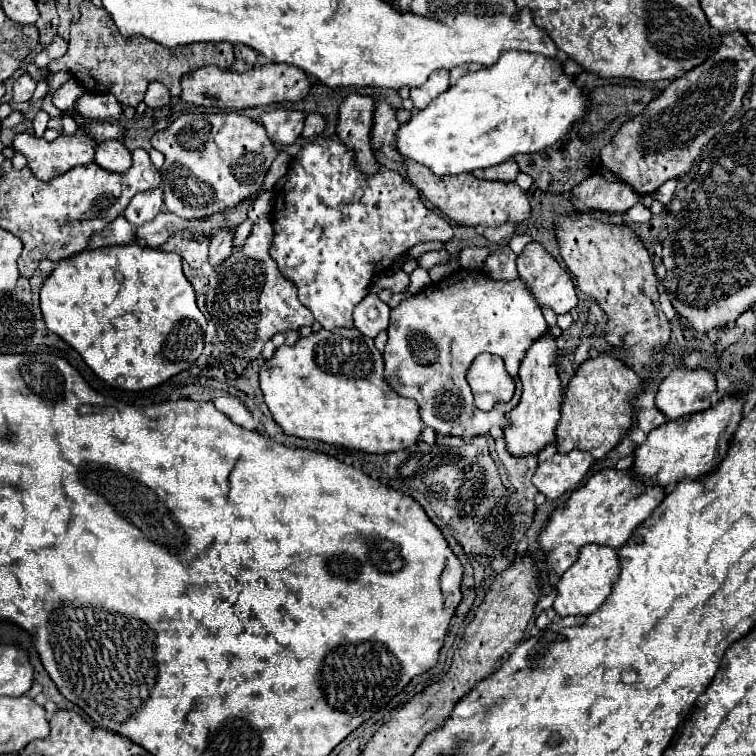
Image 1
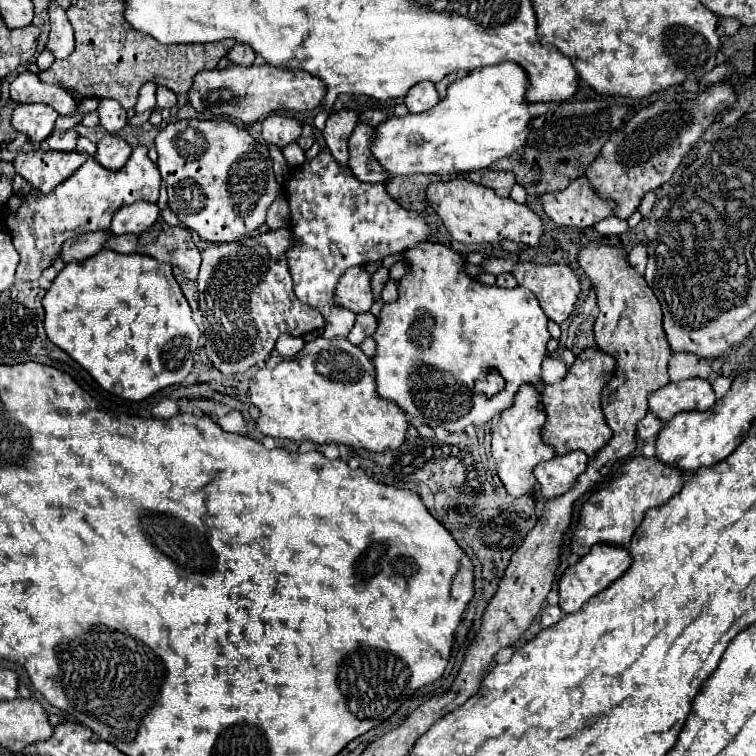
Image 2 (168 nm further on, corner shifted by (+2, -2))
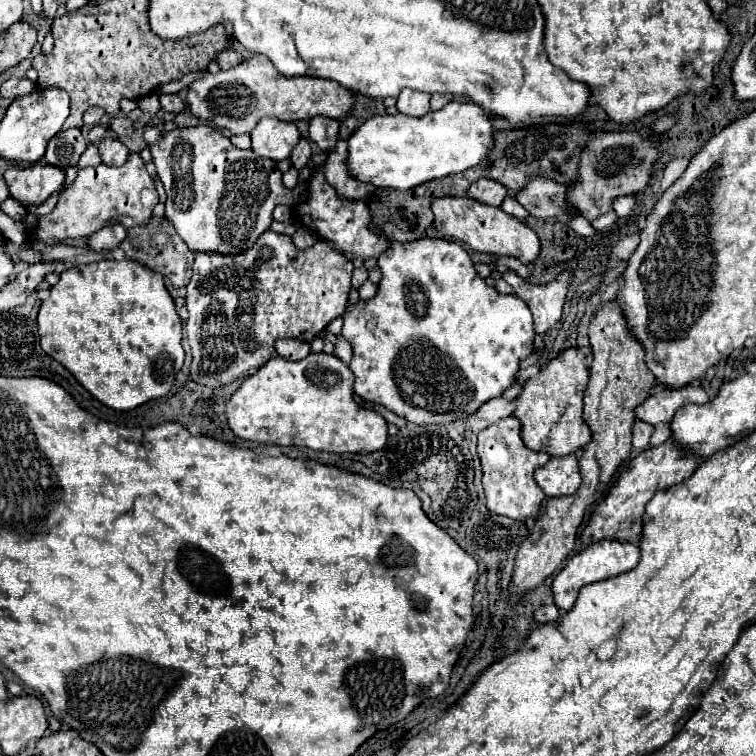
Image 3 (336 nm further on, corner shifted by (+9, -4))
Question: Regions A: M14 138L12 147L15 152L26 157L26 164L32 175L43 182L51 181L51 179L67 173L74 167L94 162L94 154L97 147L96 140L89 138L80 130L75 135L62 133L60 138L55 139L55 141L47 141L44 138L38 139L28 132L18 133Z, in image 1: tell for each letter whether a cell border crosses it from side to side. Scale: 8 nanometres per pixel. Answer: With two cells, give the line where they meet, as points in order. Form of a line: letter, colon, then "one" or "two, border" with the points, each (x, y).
A: one

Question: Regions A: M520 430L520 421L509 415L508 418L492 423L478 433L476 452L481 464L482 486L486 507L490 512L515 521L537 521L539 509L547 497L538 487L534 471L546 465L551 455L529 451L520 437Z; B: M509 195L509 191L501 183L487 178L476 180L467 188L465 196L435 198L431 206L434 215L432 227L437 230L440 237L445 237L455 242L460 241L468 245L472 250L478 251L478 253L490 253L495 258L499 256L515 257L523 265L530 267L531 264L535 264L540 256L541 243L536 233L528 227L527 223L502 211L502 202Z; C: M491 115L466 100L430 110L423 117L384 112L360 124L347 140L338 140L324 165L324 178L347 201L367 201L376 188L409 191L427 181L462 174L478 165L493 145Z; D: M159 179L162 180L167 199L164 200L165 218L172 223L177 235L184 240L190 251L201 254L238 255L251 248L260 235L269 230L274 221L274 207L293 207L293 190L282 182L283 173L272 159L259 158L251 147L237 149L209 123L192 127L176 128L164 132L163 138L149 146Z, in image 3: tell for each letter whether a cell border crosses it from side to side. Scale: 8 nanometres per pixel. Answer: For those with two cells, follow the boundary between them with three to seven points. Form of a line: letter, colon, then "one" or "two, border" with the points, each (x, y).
A: one
B: two, border (466, 195), (480, 202), (500, 207)
C: two, border (347, 140), (347, 156), (345, 161), (347, 170), (356, 179), (371, 183), (377, 187)
D: one

